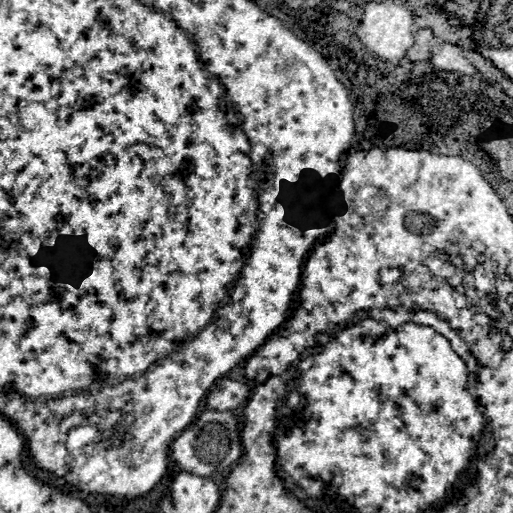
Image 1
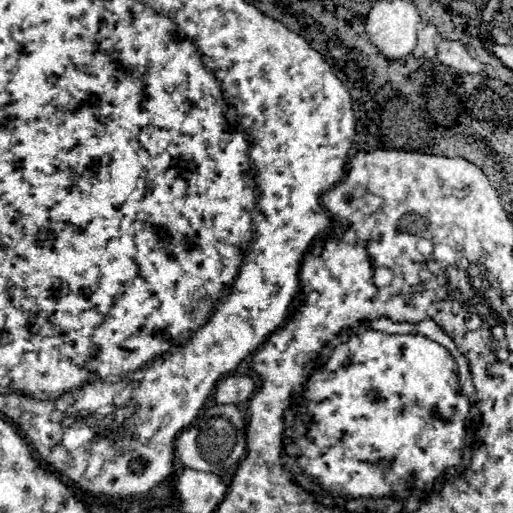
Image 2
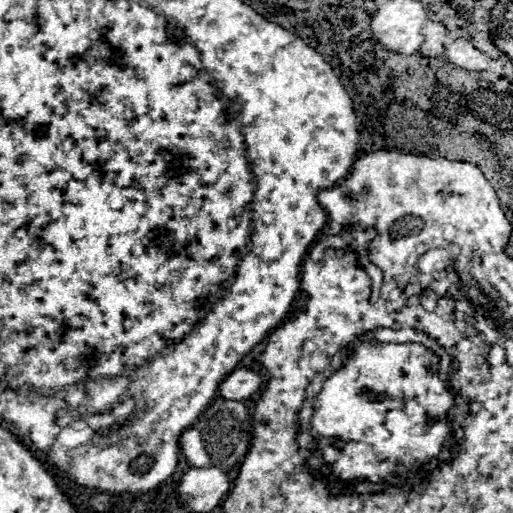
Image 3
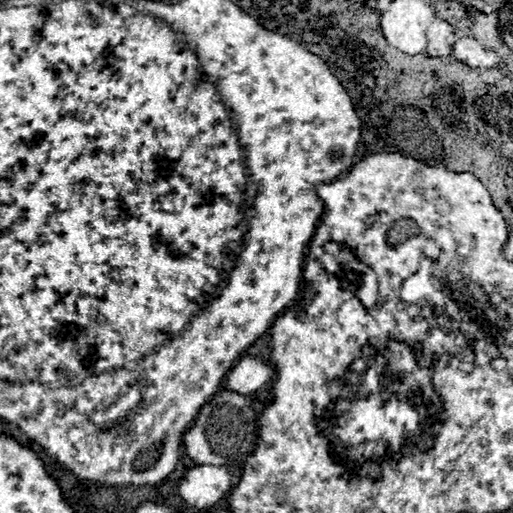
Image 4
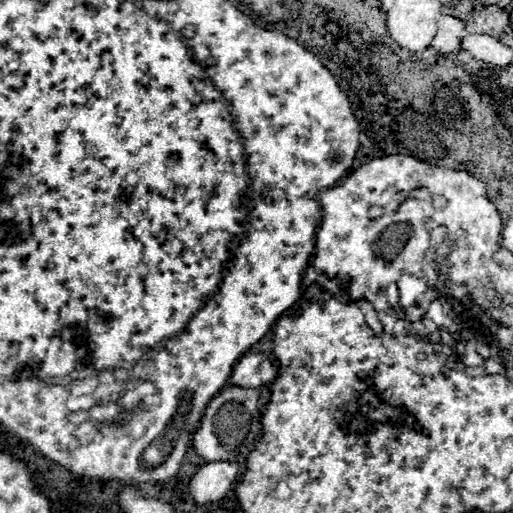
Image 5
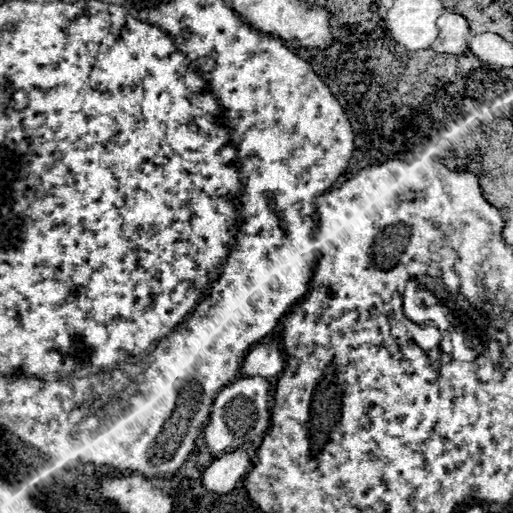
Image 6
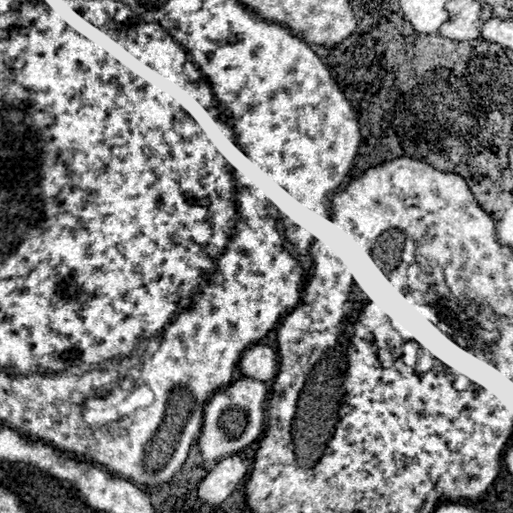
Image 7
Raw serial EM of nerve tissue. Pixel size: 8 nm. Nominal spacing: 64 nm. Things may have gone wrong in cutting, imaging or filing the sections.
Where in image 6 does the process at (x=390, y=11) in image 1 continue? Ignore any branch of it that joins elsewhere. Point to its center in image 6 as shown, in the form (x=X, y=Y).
(x=413, y=21)

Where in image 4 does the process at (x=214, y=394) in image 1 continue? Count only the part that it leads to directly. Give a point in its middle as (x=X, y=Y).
(x=251, y=374)

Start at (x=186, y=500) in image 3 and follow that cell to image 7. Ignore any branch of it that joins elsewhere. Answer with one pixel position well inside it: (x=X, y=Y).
(x=221, y=483)

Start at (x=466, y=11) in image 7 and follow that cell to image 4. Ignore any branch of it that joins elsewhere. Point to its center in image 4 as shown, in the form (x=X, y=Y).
(x=438, y=36)

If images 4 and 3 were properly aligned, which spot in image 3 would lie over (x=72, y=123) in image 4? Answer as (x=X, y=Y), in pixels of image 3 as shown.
(x=73, y=115)

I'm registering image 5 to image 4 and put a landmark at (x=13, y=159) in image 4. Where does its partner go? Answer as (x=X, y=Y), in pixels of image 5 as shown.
(x=17, y=153)

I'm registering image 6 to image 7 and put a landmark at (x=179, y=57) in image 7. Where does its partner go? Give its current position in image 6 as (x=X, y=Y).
(x=179, y=63)

